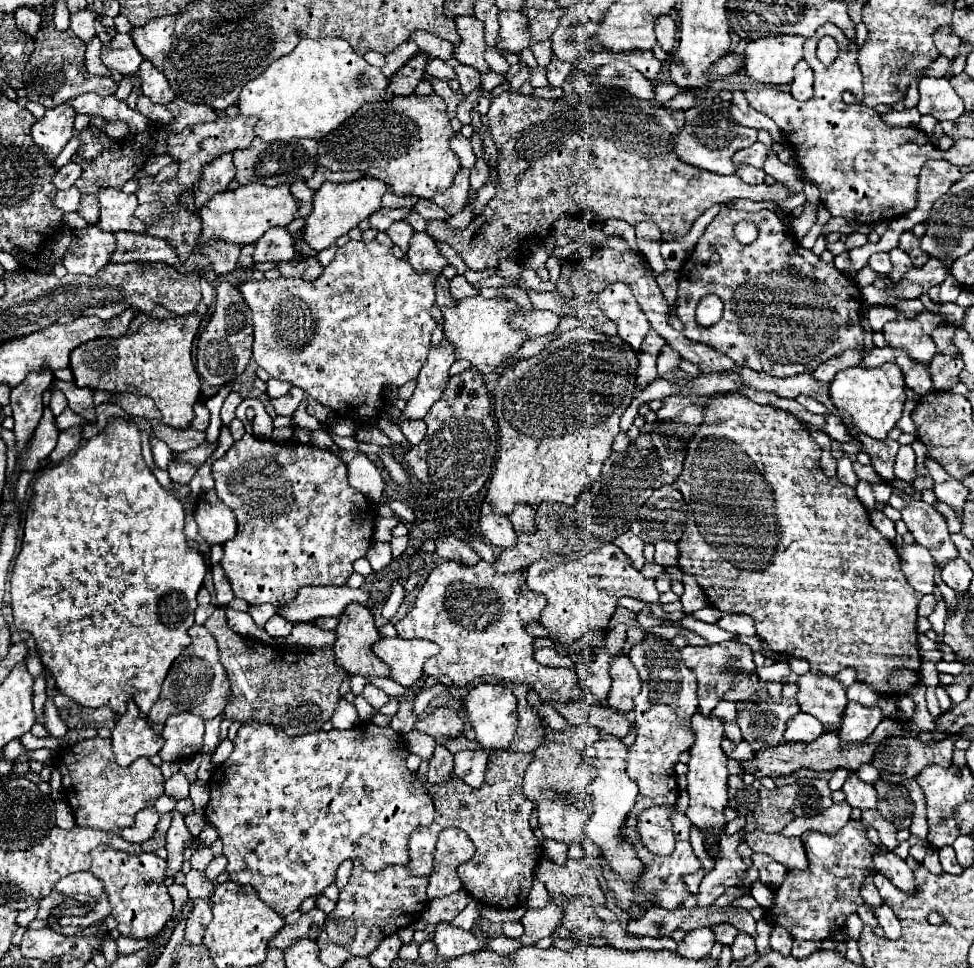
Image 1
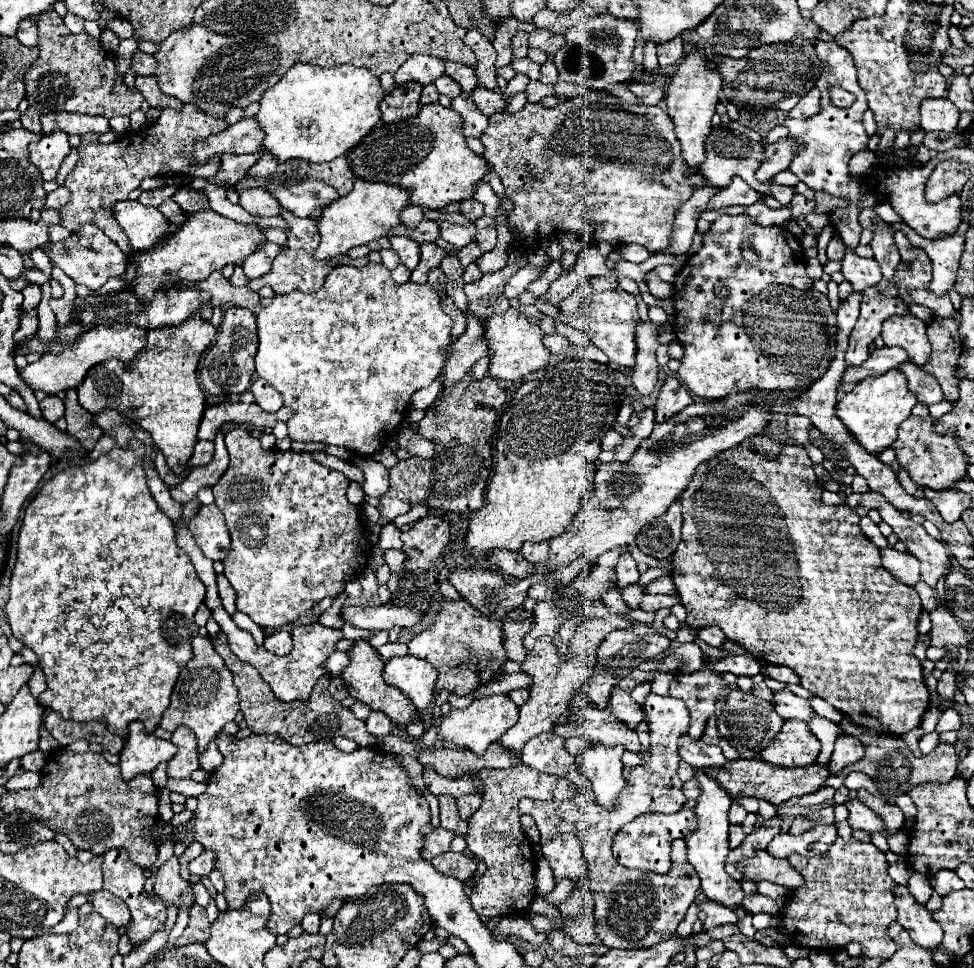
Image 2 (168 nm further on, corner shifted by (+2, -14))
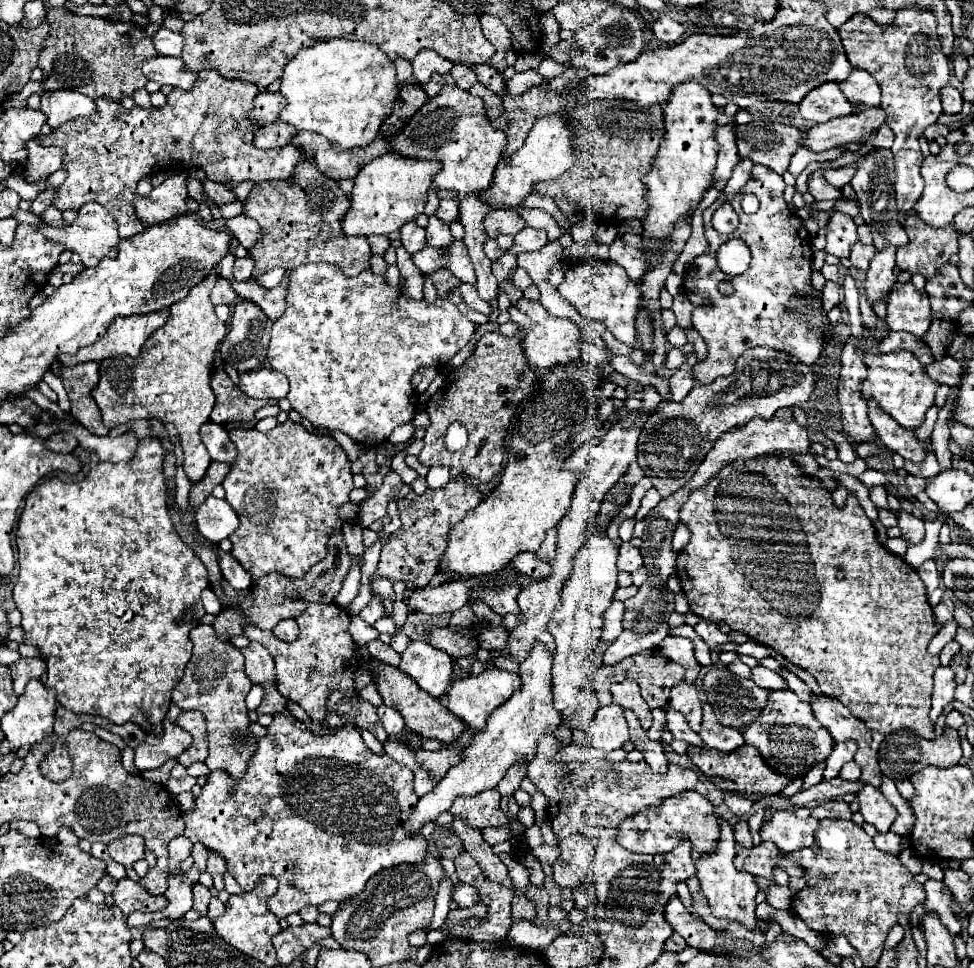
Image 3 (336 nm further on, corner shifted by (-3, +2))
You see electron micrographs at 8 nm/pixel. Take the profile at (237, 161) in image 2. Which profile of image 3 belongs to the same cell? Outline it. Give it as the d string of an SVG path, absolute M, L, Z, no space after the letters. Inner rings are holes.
M277 120L277 122L269 124L269 126L263 126L257 132L255 144L259 148L283 148L283 146L287 146L293 140L295 134L297 134L297 130L293 126Z

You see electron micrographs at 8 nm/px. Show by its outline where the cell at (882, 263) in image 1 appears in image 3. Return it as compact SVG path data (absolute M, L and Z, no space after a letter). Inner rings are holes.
M857 242L857 244L853 244L853 248L851 248L851 256L849 256L849 260L851 260L851 264L853 264L855 268L859 268L859 270L867 270L873 252L875 252L873 246L865 246L865 244Z

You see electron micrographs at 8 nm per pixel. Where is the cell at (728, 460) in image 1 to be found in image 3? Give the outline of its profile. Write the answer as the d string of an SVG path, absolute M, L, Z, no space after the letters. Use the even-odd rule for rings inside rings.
M753 458L747 462L731 464L723 468L715 480L711 480L705 488L691 492L689 500L681 508L681 522L691 530L689 544L677 556L677 576L681 580L683 594L689 600L693 614L709 622L725 622L731 630L747 634L751 640L777 650L787 662L807 670L819 684L821 690L829 690L829 696L837 698L845 704L857 718L861 718L871 730L881 734L889 734L893 730L910 729L919 736L931 740L935 738L935 724L929 718L931 710L931 690L933 690L933 672L939 666L939 656L927 652L931 638L939 632L933 622L933 610L927 602L927 592L919 574L899 556L887 552L879 542L873 528L873 522L865 516L855 496L847 498L845 508L833 506L831 492L827 492L819 480L807 478L791 458ZM843 572L845 578L837 580L835 574Z

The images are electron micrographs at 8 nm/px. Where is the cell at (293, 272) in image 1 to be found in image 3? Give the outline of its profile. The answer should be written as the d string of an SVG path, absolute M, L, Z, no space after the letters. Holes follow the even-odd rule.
M305 154L289 180L255 184L243 206L243 214L261 226L261 238L249 252L249 258L255 262L253 278L257 280L271 268L293 270L309 262L335 264L347 276L367 270L371 258L367 238L343 238L341 232L341 220L349 208L349 196L341 190L339 182L317 170L315 160Z

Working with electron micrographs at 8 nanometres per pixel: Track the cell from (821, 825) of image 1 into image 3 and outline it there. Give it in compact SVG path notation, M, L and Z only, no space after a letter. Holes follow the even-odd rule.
M779 810L771 818L765 818L759 836L761 840L773 842L783 854L789 854L793 850L801 850L805 846L813 846L815 830L819 820L813 820L811 816L801 820L791 810Z

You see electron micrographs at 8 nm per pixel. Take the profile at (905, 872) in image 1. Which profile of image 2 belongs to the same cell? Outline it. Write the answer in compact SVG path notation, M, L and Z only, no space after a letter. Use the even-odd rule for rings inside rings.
M896 886L894 888L896 898L896 910L898 910L898 922L910 932L912 940L916 940L916 944L926 946L926 948L936 948L936 944L940 944L942 940L942 928L934 922L934 918L930 916L930 912L926 910L924 904L920 904L906 886Z

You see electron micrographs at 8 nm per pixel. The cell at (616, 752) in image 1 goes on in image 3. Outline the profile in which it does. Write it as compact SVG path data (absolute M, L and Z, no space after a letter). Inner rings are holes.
M617 704L601 706L587 731L589 743L597 750L612 752L620 749L629 740L627 720L623 716L623 708Z

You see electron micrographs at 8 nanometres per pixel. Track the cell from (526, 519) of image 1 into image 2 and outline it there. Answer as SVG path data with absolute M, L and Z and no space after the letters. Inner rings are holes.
M526 542L520 550L524 554L524 558L532 564L538 564L540 560L548 560L548 542L536 544L536 542Z

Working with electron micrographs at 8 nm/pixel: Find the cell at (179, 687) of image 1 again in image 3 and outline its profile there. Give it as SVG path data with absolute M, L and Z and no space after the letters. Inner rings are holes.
M199 624L189 634L193 642L193 656L185 668L185 676L173 688L173 704L181 710L199 710L207 718L209 756L205 760L211 772L223 770L233 780L245 774L249 758L257 750L257 736L249 730L249 716L245 696L251 690L251 680L245 674L243 654L233 644L221 644L211 626ZM241 736L241 740L237 740Z

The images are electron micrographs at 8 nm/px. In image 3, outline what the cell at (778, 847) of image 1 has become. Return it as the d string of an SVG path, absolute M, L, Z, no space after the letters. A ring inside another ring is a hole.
M761 842L759 846L753 848L743 848L735 856L735 866L743 872L749 872L753 876L763 876L763 878L773 878L773 868L785 868L789 862L773 848L769 842Z

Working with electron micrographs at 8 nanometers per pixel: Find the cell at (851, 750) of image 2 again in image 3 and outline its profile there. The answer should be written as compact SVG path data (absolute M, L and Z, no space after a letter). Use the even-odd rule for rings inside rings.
M853 740L835 744L833 752L831 752L829 758L825 760L825 774L823 774L823 778L825 778L825 780L837 778L837 776L839 776L839 770L843 768L843 764L851 762L853 756L855 756L855 752L857 752L857 744L853 744Z

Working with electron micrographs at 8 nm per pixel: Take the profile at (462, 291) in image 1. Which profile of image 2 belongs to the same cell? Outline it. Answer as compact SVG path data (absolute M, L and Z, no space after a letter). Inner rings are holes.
M514 250L510 252L508 264L502 270L494 274L484 274L476 284L464 284L464 292L468 296L468 310L464 314L484 318L484 316L506 312L510 304L502 294L504 286L508 278L522 266L526 266L526 256Z

